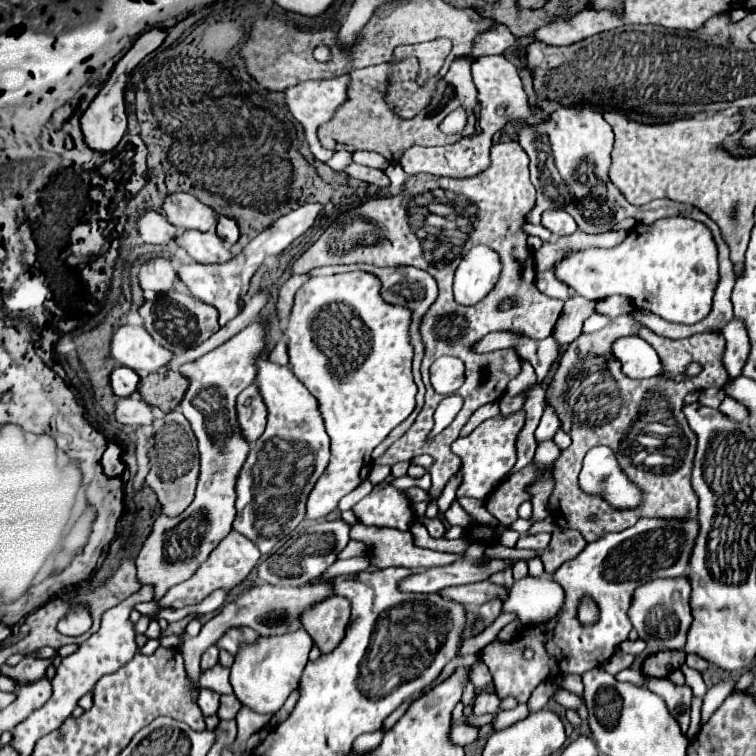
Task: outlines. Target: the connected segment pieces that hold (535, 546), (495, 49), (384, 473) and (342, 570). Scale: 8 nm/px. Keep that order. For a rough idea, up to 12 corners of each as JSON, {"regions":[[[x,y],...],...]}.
{"regions":[[[551,534],[521,536],[517,548],[543,552]],[[501,26],[476,37],[471,58],[503,54],[515,36]],[[373,465],[368,479],[375,486],[390,475],[391,466]],[[369,558],[339,560],[327,570],[329,576],[361,572],[369,566]]]}

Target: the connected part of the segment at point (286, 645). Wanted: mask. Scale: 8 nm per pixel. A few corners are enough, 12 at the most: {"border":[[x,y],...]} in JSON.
{"border":[[259,636],[231,666],[239,702],[275,714],[299,686],[313,640]]}

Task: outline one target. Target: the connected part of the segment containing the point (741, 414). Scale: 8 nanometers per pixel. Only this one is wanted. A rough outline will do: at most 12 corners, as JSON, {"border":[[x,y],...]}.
{"border":[[725,396],[719,410],[733,420],[747,420],[749,408]]}

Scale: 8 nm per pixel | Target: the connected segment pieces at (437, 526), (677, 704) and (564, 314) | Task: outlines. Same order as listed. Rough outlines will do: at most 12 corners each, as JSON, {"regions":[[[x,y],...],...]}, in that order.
{"regions":[[[425,518],[431,537],[443,537],[443,522],[439,518]],[[651,678],[649,690],[661,696],[681,730],[689,726],[693,692],[669,678]],[[573,293],[564,303],[552,336],[560,345],[582,334],[595,308]]]}

